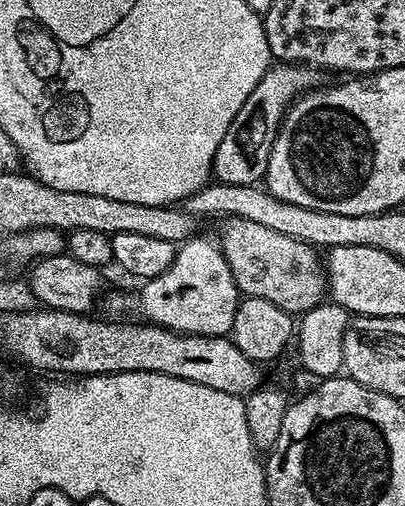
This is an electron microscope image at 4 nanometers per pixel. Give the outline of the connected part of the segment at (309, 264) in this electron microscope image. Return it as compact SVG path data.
M229 217L221 225L224 226L220 229L218 244L244 297L268 299L293 315L303 315L325 300L326 265L315 245L290 239L290 235L278 235L278 231L250 223L250 219Z

